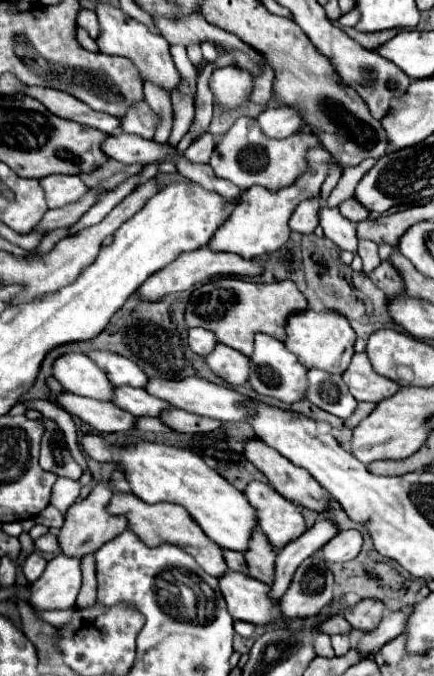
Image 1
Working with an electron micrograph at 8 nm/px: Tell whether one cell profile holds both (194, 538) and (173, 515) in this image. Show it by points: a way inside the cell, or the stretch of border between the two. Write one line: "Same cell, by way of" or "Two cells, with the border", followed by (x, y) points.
Same cell, by way of (192, 538)

